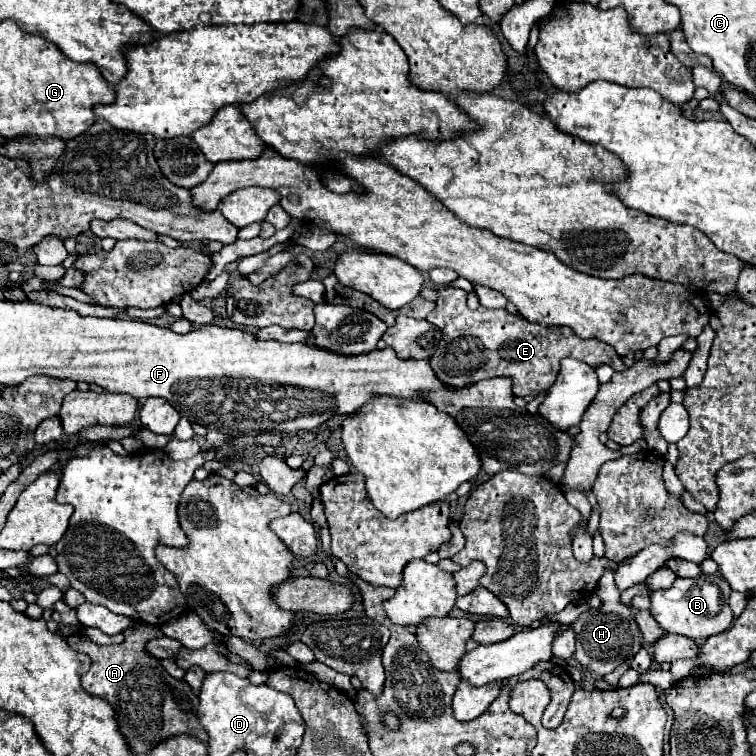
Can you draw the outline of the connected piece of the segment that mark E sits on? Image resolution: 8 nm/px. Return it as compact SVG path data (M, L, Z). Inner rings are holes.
M440 286L436 294L436 308L426 316L426 320L440 328L442 342L430 358L430 366L438 380L448 388L466 388L484 378L508 376L512 378L512 394L532 402L554 384L562 358L576 358L592 368L608 364L616 372L626 368L612 346L598 340L582 340L566 326L542 328L538 324L530 324L520 314L510 314L504 308L490 310L480 306L470 310L466 306L468 292L450 286Z

